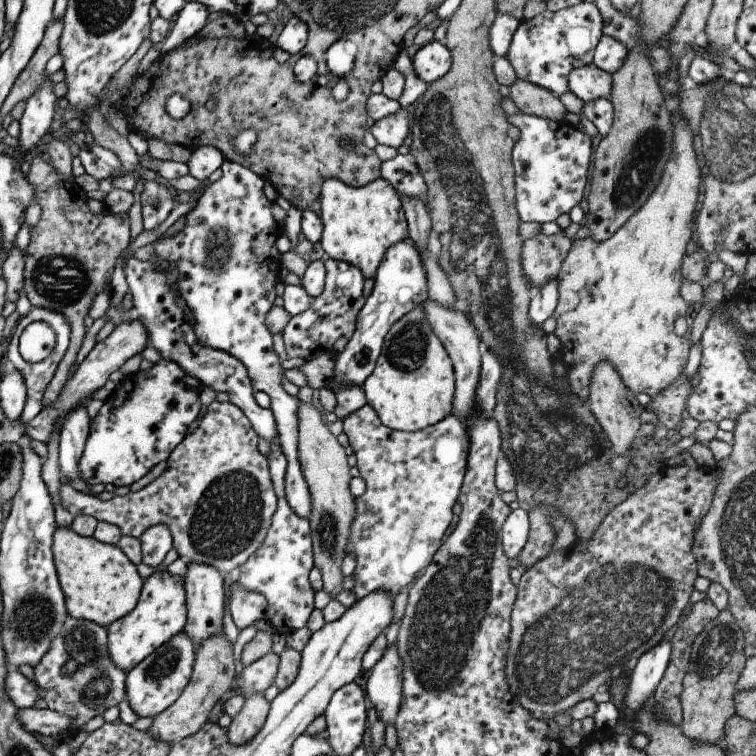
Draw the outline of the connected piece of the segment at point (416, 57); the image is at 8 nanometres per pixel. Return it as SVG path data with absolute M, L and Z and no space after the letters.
M435 39L411 51L411 66L419 80L431 84L451 68L449 49Z

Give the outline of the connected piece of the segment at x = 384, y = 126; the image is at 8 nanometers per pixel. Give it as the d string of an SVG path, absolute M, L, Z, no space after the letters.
M400 107L391 116L385 116L376 120L369 129L369 132L375 138L375 142L377 142L376 144L393 146L395 149L401 146L409 129L407 115L409 116L407 110Z

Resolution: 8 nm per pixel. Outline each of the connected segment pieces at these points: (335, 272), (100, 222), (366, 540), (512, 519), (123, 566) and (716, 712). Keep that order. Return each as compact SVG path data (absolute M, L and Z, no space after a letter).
M324 257L322 263L324 268L323 292L313 299L313 304L305 312L290 317L281 332L287 358L301 355L307 360L314 359L325 349L332 351L333 344L339 338L349 340L355 328L355 318L365 302L361 296L364 278L357 266L328 257Z
M33 156L25 173L29 184L33 186L33 203L38 204L41 210L39 220L30 230L29 243L24 256L23 291L30 306L47 308L53 312L59 312L69 322L68 349L58 362L57 368L47 383L41 398L41 408L47 408L53 404L67 382L68 370L75 362L76 354L83 340L83 320L88 315L88 310L93 298L99 292L109 292L109 281L115 260L121 256L121 252L129 246L129 218L127 213L111 213L108 210L91 214L87 206L87 198L84 190L71 180L63 180L60 174L53 170L51 164L47 164L41 156Z
M362 406L342 420L342 433L348 438L352 454L356 458L359 477L365 482L365 492L355 497L357 512L349 526L349 540L346 554L353 554L353 588L356 600L383 590L389 598L395 598L399 590L409 586L409 582L432 560L441 544L441 537L451 524L451 508L457 500L465 464L469 440L465 434L465 424L450 413L441 422L415 432L395 431L383 426L371 406Z
M515 509L509 512L507 520L501 526L501 548L507 558L516 558L527 542L529 532L526 511Z
M57 526L51 540L51 552L69 617L106 628L129 614L137 604L143 579L118 546L103 544L92 536L79 536L70 526Z
M727 608L718 611L717 616L706 624L703 632L695 637L690 650L689 664L682 680L682 691L680 696L681 709L681 734L693 742L707 742L717 744L723 738L725 721L735 714L733 695L736 688L733 687L738 676L745 666L746 656L743 654L744 640L740 626L731 616Z

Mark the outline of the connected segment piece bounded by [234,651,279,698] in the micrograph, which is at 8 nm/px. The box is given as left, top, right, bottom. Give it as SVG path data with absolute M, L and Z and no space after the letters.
M272 651L267 652L249 666L243 667L243 670L239 672L239 676L235 678L236 687L234 690L241 690L241 695L244 698L255 694L255 692L262 692L273 684L278 664L278 656Z

